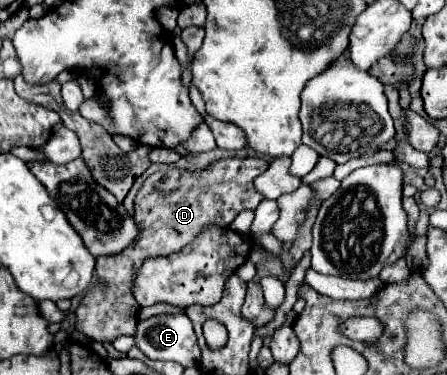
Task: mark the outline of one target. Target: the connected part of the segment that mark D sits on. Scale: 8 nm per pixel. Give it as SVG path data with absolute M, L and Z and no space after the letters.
M259 157L247 159L219 159L205 169L169 169L167 173L153 173L141 185L135 197L137 239L117 255L97 257L97 275L107 283L107 289L95 285L75 311L75 329L99 343L113 343L121 335L135 333L139 303L131 295L131 281L145 257L169 255L191 243L203 229L211 225L227 227L239 211L255 209L263 195L253 187L253 179L261 175L269 163Z

